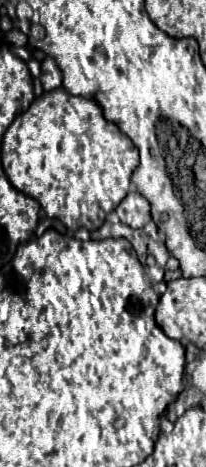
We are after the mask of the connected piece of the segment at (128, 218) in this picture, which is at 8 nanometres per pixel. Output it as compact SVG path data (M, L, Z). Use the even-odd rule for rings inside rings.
M135 188L121 200L115 212L119 220L131 228L143 228L151 220L151 204Z

